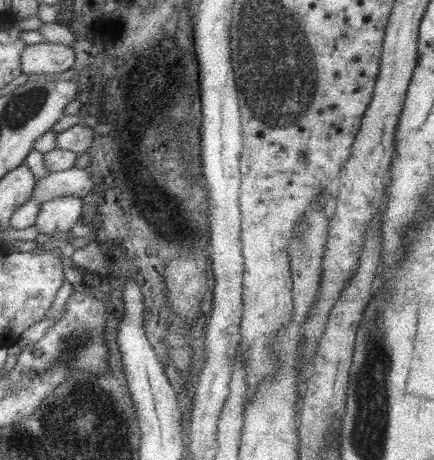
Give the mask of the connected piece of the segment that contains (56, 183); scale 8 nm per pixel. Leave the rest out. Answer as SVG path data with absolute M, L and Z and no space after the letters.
M70 168L64 171L50 172L44 179L38 179L30 199L40 203L64 196L83 198L92 189L93 176L85 169Z

